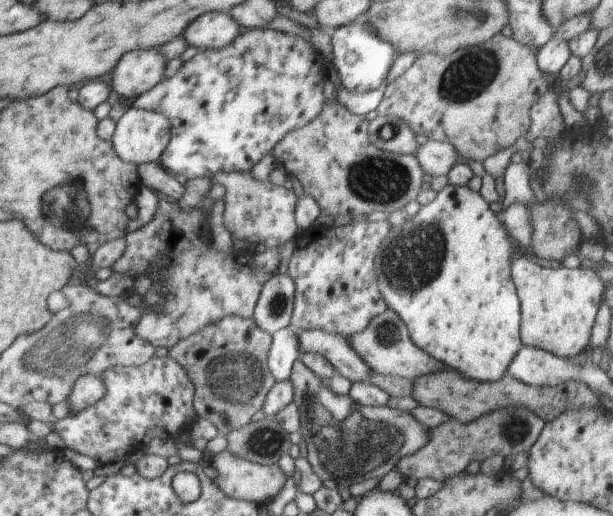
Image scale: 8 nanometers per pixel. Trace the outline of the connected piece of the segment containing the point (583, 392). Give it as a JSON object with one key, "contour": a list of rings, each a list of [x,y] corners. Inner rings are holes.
{"contour":[[[449,367],[444,368],[440,373],[416,378],[413,381],[412,396],[420,406],[438,409],[462,424],[468,424],[502,407],[526,407],[534,411],[538,417],[542,417],[546,423],[553,421],[558,415],[568,414],[572,409],[581,409],[587,404],[588,399],[594,397],[590,387],[582,381],[571,380],[561,385],[539,387],[526,385],[514,379],[510,373],[506,373],[496,382],[478,383],[472,379],[464,379]]]}

